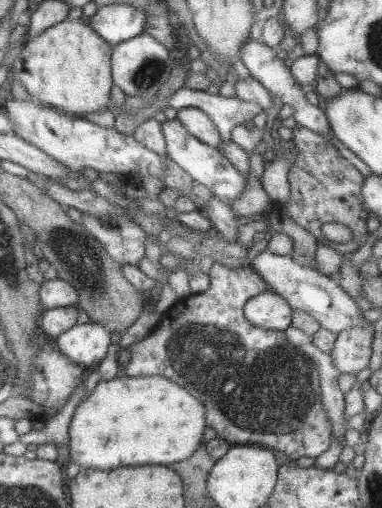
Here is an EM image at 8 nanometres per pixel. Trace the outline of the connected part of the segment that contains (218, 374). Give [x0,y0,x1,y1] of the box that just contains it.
[119,263,333,461]

